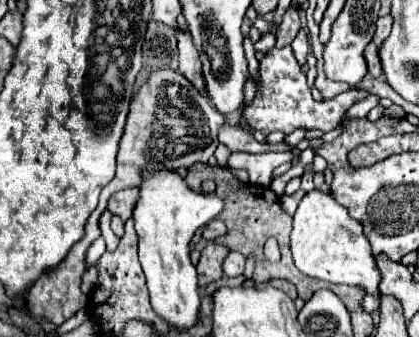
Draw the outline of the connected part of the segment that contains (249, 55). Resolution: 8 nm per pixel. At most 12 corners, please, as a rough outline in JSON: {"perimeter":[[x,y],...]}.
{"perimeter":[[250,37],[243,40],[250,76],[260,84],[256,50],[250,50]]}

